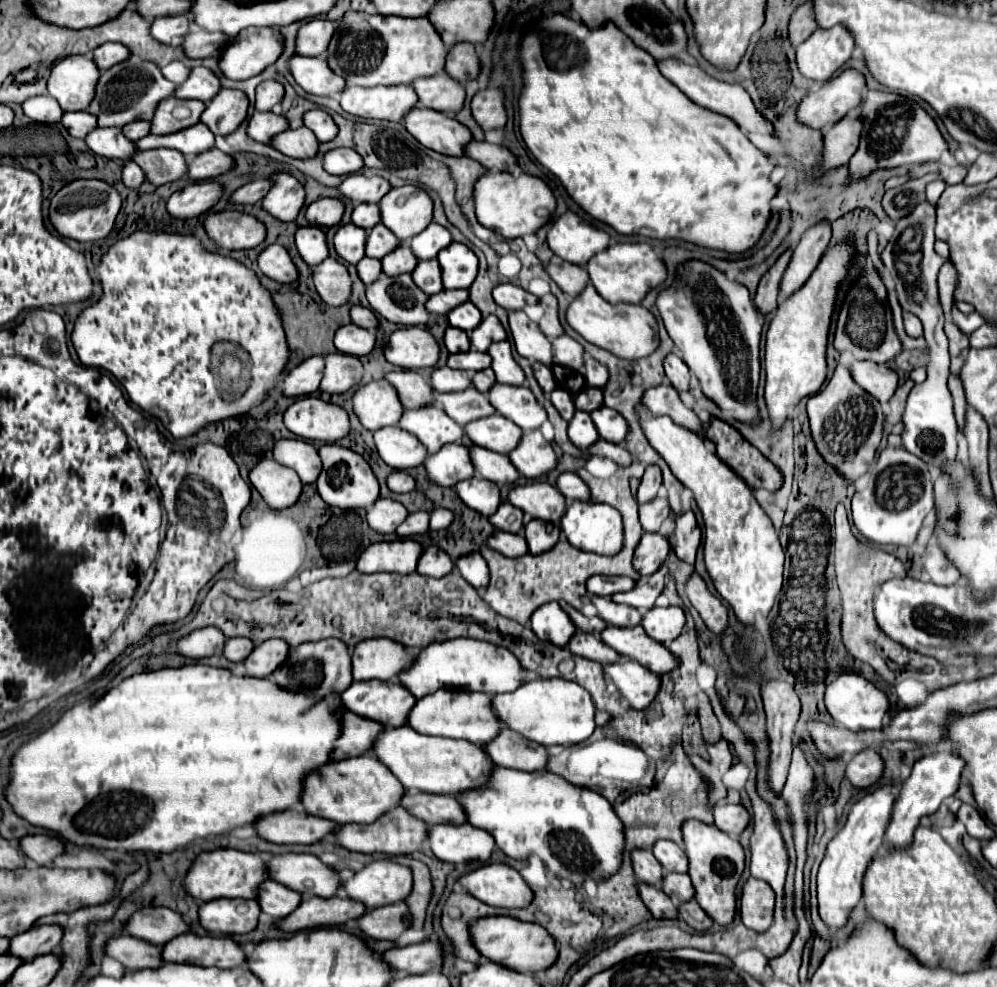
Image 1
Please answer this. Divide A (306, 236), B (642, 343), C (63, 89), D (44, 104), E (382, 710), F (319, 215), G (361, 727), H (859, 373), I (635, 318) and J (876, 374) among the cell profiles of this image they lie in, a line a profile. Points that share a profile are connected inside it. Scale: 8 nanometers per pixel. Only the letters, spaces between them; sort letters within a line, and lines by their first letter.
A
B I
C
D
E
F
G
H J

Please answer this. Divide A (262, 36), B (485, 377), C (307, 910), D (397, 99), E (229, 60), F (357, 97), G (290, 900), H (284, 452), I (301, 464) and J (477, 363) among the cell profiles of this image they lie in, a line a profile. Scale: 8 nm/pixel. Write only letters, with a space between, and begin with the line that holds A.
A E
B
C
D F
G
H I
J

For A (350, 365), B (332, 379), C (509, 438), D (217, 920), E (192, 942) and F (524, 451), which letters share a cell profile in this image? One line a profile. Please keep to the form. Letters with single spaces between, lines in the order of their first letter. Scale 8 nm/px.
A B
C
D
E
F

